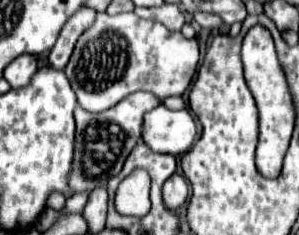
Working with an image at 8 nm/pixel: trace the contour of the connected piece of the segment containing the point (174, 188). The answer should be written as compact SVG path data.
M172 174L168 182L162 186L162 200L166 202L168 210L178 210L188 198L188 184L186 178L180 174Z

